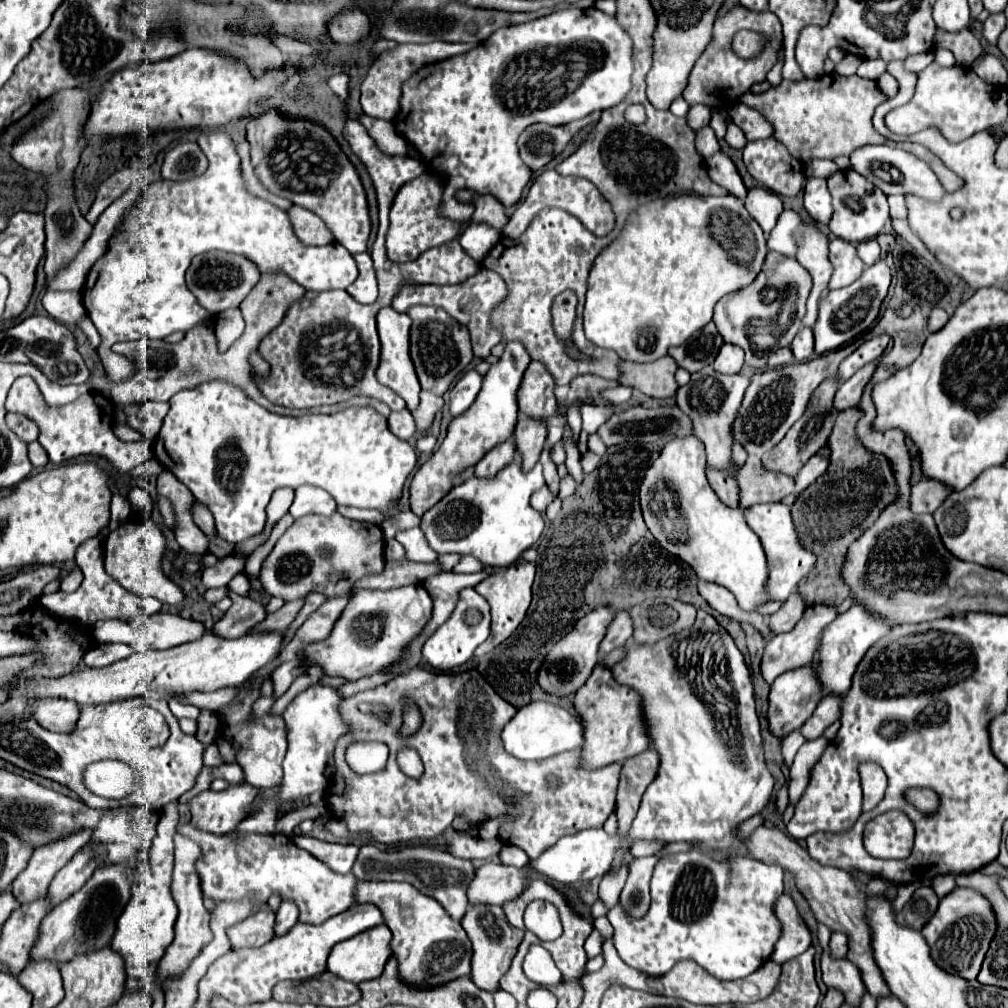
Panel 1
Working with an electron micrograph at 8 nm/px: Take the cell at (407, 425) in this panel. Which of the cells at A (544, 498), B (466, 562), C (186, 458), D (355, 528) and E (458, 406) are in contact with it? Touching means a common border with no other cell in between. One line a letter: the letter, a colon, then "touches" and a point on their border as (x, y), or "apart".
A: apart
B: apart
C: touches (395, 434)
D: apart
E: apart

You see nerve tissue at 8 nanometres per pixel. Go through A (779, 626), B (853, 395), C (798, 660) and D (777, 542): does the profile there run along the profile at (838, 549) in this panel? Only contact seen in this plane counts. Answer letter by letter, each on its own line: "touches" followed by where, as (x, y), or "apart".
A: touches (801, 597)
B: touches (846, 408)
C: touches (821, 604)
D: touches (801, 547)

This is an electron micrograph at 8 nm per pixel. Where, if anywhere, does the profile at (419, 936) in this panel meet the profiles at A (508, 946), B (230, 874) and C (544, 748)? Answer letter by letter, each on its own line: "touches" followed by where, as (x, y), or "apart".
A: touches (471, 945)
B: touches (354, 891)
C: apart

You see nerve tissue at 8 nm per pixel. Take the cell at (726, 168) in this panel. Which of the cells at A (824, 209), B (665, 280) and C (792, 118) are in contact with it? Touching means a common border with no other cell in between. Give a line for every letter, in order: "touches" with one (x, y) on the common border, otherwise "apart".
A: apart
B: touches (735, 196)
C: apart

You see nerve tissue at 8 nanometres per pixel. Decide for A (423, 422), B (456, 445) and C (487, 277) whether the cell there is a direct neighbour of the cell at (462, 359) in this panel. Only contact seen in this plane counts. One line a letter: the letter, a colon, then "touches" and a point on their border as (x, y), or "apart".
A: touches (432, 391)
B: apart
C: touches (452, 318)

